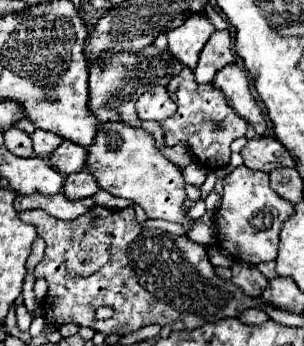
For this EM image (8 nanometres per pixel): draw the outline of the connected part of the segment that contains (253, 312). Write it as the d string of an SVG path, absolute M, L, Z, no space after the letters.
M249 307L247 311L243 311L243 313L239 315L239 321L245 323L245 325L261 325L261 323L265 323L267 319L269 319L267 313L261 311L261 309L257 309L257 307Z

